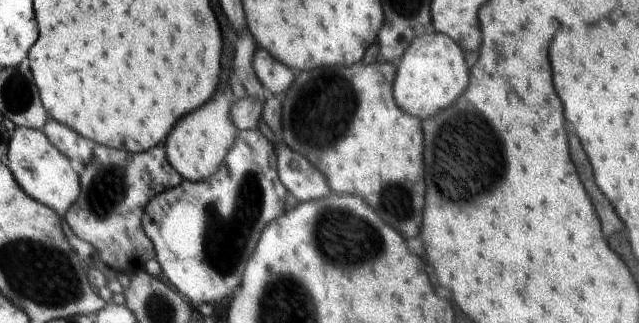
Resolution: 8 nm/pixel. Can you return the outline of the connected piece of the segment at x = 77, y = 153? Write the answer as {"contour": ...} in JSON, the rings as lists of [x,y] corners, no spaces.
{"contour":[[[51,118],[45,123],[42,133],[60,153],[69,159],[73,170],[81,175],[88,160],[91,159],[96,143],[81,137],[73,129],[69,129]]]}

